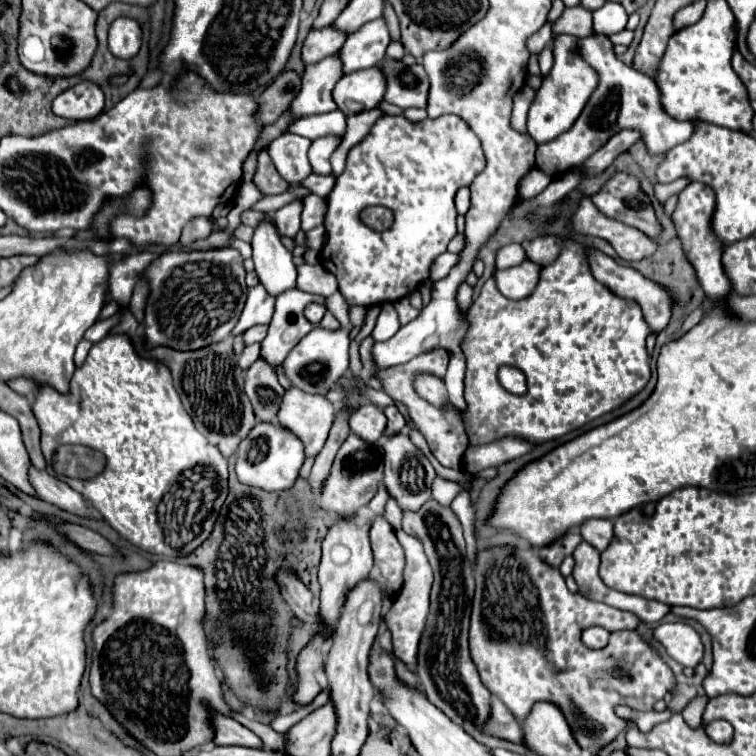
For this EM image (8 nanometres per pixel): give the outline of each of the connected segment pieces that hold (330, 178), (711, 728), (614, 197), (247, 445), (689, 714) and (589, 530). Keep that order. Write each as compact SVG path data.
M312 174L312 176L308 176L308 178L302 182L304 188L310 188L314 194L318 194L318 196L322 196L322 198L326 198L326 196L330 194L330 190L334 188L334 184L336 184L336 176L334 176L334 174L326 174L326 176L322 176L322 174Z
M715 720L705 727L706 734L714 742L730 742L732 740L732 726L726 720Z
M616 172L600 188L600 192L592 196L592 202L608 218L626 222L628 226L644 232L648 238L658 238L662 232L648 196L640 190L636 176L628 172Z
M258 422L246 440L238 446L238 460L236 460L236 476L242 484L250 488L260 488L266 492L280 492L294 486L300 466L304 462L304 446L302 442L292 436L288 430L282 430L278 424Z
M694 698L684 710L682 710L682 718L688 726L692 728L698 728L702 724L702 712L706 708L706 702L708 698Z
M592 518L590 522L582 522L580 534L582 534L582 538L584 538L586 542L590 542L598 552L602 552L602 550L610 544L610 540L612 540L612 536L614 536L614 532L612 532L612 522L610 522L610 520L596 520L596 518Z

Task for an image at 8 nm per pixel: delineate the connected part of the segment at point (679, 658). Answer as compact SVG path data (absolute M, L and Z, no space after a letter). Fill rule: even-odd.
M682 622L660 624L654 630L654 636L664 644L666 652L682 666L694 668L704 658L704 644L700 640L700 634L688 624Z

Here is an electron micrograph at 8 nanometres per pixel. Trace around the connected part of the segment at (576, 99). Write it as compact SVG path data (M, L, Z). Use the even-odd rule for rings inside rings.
M556 36L554 40L554 66L548 76L544 76L536 98L532 100L528 112L528 134L534 138L536 144L546 144L570 130L570 126L580 116L584 104L588 102L592 90L598 84L596 72L578 56L576 52L578 38L574 36Z

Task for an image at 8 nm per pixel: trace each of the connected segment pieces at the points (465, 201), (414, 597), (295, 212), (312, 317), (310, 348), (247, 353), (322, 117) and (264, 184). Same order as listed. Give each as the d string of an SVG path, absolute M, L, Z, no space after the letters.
M462 188L456 194L456 210L458 210L458 214L466 214L468 206L470 206L470 190Z
M404 530L396 532L398 542L402 544L406 552L406 568L404 568L404 588L398 600L392 602L388 610L384 610L384 626L392 634L392 652L398 660L402 660L412 672L416 666L416 656L418 656L418 642L422 638L422 626L426 626L426 614L430 606L430 586L432 586L432 568L428 564L428 558L424 554L422 544L418 538L408 536Z
M294 200L274 214L274 220L280 222L282 236L288 236L288 238L296 236L296 232L300 230L300 214L302 214L302 200Z
M310 304L310 306L306 306L304 316L306 316L312 324L320 324L320 320L322 320L324 312L326 312L326 308L324 308L322 304Z
M339 291L326 298L326 308L328 308L328 312L332 312L338 318L342 328L336 330L336 332L330 332L330 330L324 330L324 328L314 328L310 334L306 334L292 348L292 352L286 356L286 362L282 362L284 374L294 388L298 388L302 392L308 392L308 394L322 394L322 396L330 388L334 388L336 380L342 374L346 374L346 370L348 370L348 346L350 346L348 332L352 328L352 322L348 318L348 308L350 306Z
M260 343L247 346L239 356L240 358L236 365L244 370L248 369L259 358L260 348Z
M340 110L328 112L328 114L314 114L306 118L298 118L286 132L304 136L308 140L316 140L328 134L342 136L346 132L346 116Z
M262 150L258 154L258 166L256 166L256 174L254 174L254 180L256 188L264 194L264 196L272 196L272 194L282 194L290 188L288 182L284 182L280 178L280 174L276 172L274 164L270 162L270 156L266 150Z

